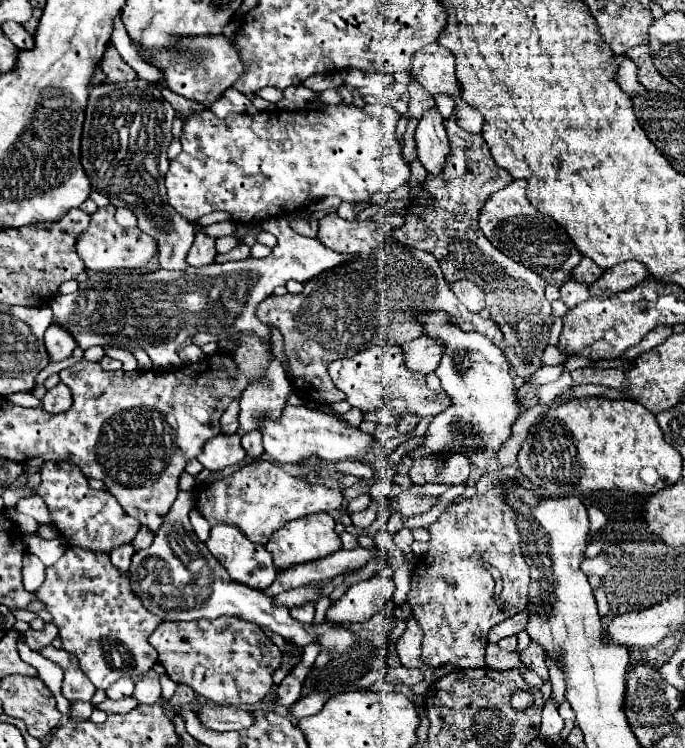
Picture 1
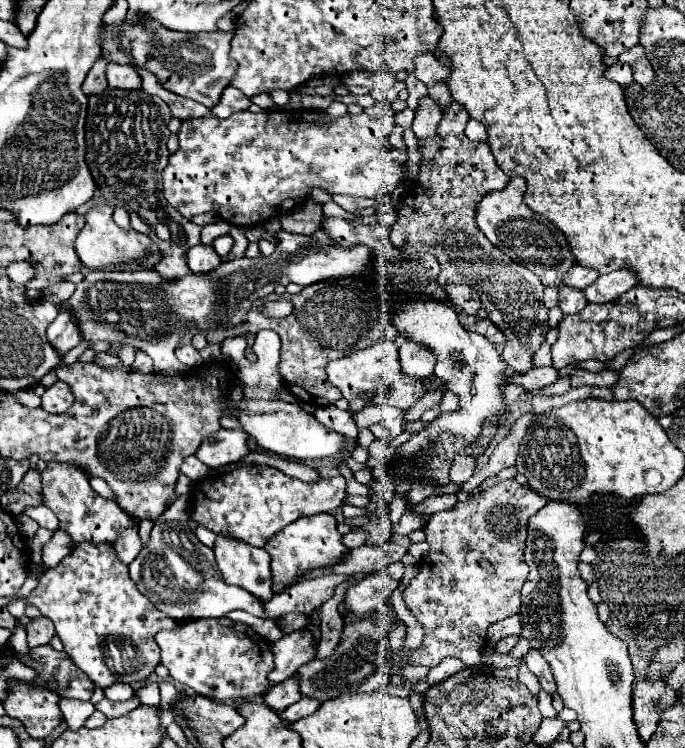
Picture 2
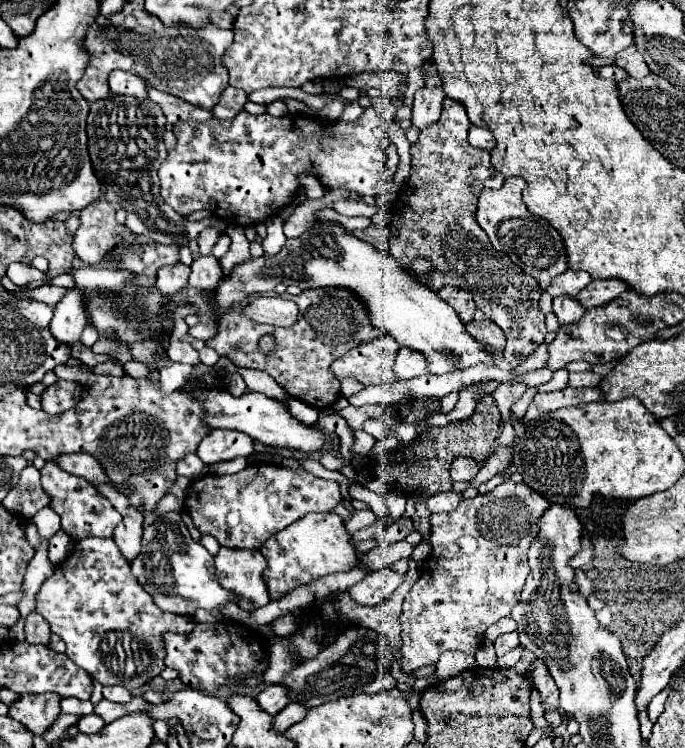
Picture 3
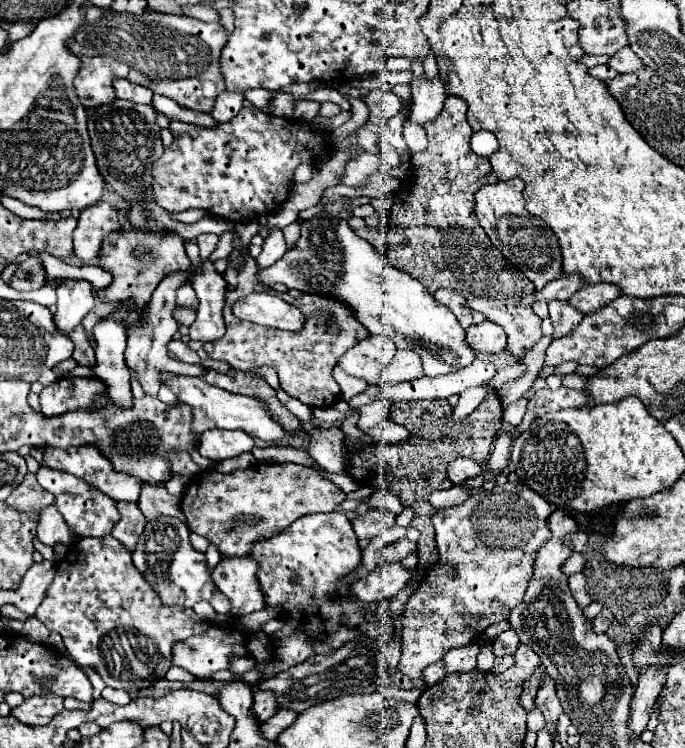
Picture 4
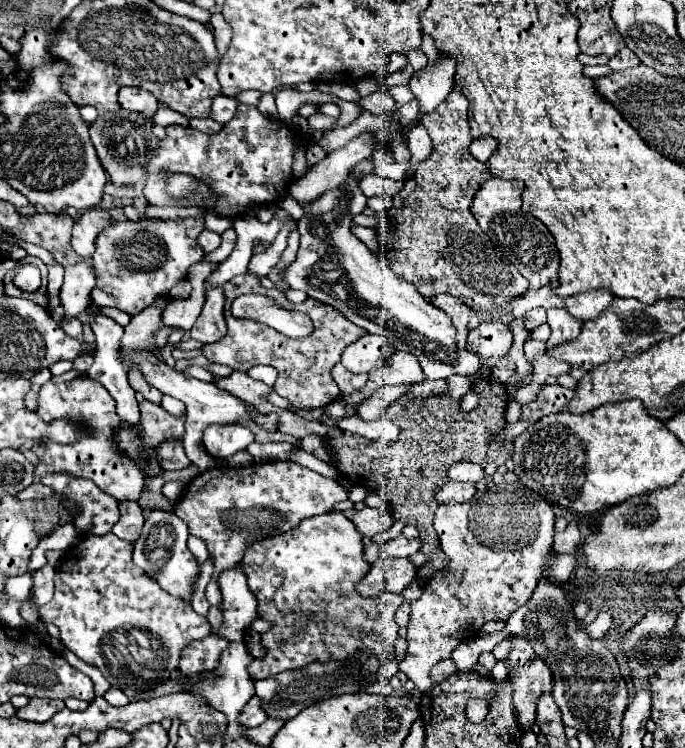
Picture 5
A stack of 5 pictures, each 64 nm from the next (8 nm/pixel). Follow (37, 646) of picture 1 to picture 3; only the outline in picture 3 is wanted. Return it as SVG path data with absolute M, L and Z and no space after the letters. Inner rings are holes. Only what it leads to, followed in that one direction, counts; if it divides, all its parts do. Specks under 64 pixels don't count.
M38 612L28 614L24 630L26 630L26 642L28 644L48 644L50 642L50 636L52 636L50 624Z

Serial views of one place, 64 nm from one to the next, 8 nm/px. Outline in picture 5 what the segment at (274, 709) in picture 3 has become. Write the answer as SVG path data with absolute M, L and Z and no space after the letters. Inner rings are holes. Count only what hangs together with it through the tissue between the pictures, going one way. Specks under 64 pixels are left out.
M252 696L248 706L244 708L244 714L240 714L240 722L244 722L244 726L248 728L254 728L266 720L268 720L268 714L264 710L264 700L258 696Z

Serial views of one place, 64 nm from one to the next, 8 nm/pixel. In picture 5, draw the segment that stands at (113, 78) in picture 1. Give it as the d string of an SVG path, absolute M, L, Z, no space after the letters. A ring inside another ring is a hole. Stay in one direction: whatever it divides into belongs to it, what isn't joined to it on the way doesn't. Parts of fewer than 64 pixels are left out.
M122 86L118 92L118 100L124 108L144 112L148 114L148 118L152 118L154 110L158 108L158 100L148 90L142 90L136 86Z

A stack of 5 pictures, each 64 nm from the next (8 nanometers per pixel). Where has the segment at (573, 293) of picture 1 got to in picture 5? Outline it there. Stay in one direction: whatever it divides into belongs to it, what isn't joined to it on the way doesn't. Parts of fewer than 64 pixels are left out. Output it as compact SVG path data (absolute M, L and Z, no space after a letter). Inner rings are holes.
M550 308L548 326L552 328L548 346L556 346L560 342L568 342L568 340L576 338L576 334L580 334L582 322L578 318L574 318L566 308Z

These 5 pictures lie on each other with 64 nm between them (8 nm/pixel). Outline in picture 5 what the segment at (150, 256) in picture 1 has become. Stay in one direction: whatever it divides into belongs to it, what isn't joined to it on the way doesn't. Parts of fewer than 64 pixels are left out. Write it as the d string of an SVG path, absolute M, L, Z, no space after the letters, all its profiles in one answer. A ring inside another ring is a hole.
M94 206L90 210L86 210L78 220L76 226L72 228L72 248L78 256L82 256L84 260L92 258L94 250L96 250L96 238L102 230L106 230L108 226L112 226L112 216L108 210Z

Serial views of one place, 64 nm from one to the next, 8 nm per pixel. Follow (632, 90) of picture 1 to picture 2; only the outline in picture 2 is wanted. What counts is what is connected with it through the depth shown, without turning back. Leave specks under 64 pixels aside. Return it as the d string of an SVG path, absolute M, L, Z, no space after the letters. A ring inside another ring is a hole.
M616 62L614 66L610 66L610 70L606 70L606 76L614 82L618 82L622 88L634 84L634 78L632 78L632 66L624 64L624 62Z

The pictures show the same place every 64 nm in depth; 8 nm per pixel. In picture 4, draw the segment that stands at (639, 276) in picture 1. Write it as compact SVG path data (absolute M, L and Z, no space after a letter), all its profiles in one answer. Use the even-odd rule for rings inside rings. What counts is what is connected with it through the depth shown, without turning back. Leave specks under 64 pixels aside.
M590 284L584 286L584 290L580 290L580 294L574 294L568 302L580 310L582 314L590 314L592 310L598 310L602 306L606 306L608 302L612 302L614 298L618 298L622 294L622 290L616 284Z

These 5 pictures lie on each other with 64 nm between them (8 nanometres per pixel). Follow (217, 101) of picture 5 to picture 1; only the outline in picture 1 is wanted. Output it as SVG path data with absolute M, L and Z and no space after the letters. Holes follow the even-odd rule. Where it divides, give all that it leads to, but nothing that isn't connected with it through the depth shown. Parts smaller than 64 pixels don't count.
M228 88L212 106L210 110L218 116L218 118L226 118L228 114L232 112L238 112L238 114L244 114L250 106L250 100L242 94L242 92L236 92L234 88Z

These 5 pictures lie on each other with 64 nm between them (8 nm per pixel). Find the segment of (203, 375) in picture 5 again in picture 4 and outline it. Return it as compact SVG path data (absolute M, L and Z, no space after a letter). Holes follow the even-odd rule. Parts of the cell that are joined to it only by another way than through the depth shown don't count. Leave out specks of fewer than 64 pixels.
M178 270L172 274L166 274L164 280L158 284L158 288L152 294L152 300L144 312L144 320L140 324L136 324L130 332L128 332L128 346L126 346L126 364L130 368L134 368L138 372L138 382L142 384L146 394L157 396L160 388L160 374L163 372L172 372L178 375L202 377L204 370L199 364L187 364L178 362L174 358L168 356L166 344L172 340L173 334L178 330L178 324L172 316L174 308L176 308L176 290L188 282L190 270Z

